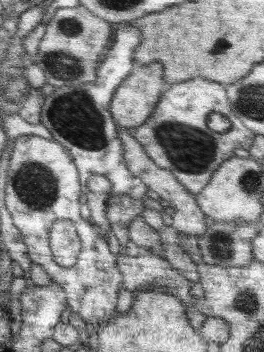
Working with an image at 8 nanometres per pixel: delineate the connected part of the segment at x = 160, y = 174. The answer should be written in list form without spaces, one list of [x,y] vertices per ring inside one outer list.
[[[119,127],[117,130],[118,137],[123,141],[123,147],[125,150],[124,161],[127,163],[128,170],[133,175],[136,175],[144,183],[147,183],[148,187],[151,187],[160,198],[167,200],[169,206],[174,209],[172,219],[174,223],[171,226],[184,236],[200,237],[206,232],[206,217],[203,211],[200,210],[199,204],[196,202],[194,194],[192,194],[185,186],[182,186],[176,177],[169,171],[160,168],[157,164],[154,164],[150,160],[150,156],[147,154],[146,148],[143,143],[138,140],[134,140],[124,127]]]

